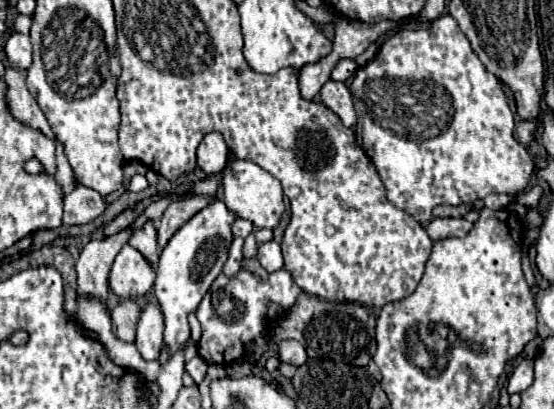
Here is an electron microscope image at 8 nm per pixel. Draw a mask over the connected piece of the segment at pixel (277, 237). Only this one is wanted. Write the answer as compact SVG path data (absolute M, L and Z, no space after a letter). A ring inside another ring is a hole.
M286 196L284 197L284 203L286 207L281 221L279 222L279 225L273 230L273 240L275 240L277 243L281 243L284 236L284 231L291 217L290 201Z

